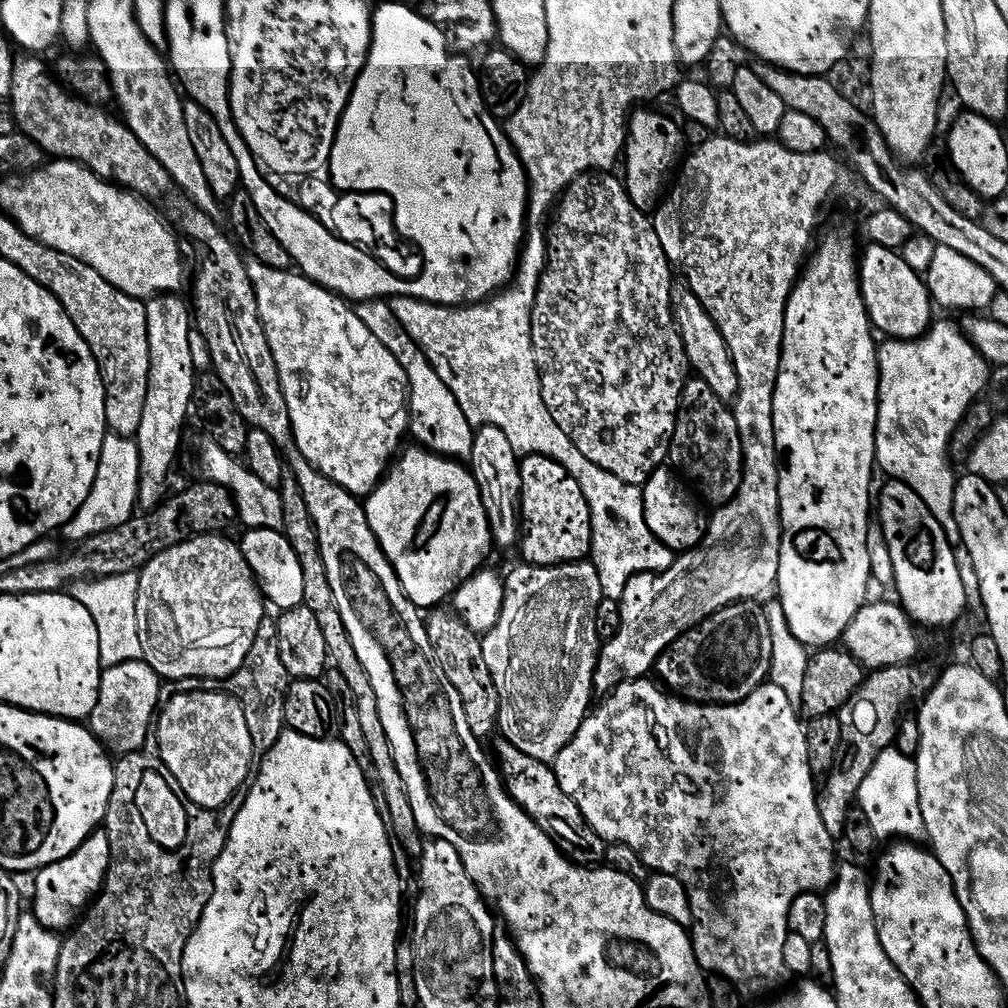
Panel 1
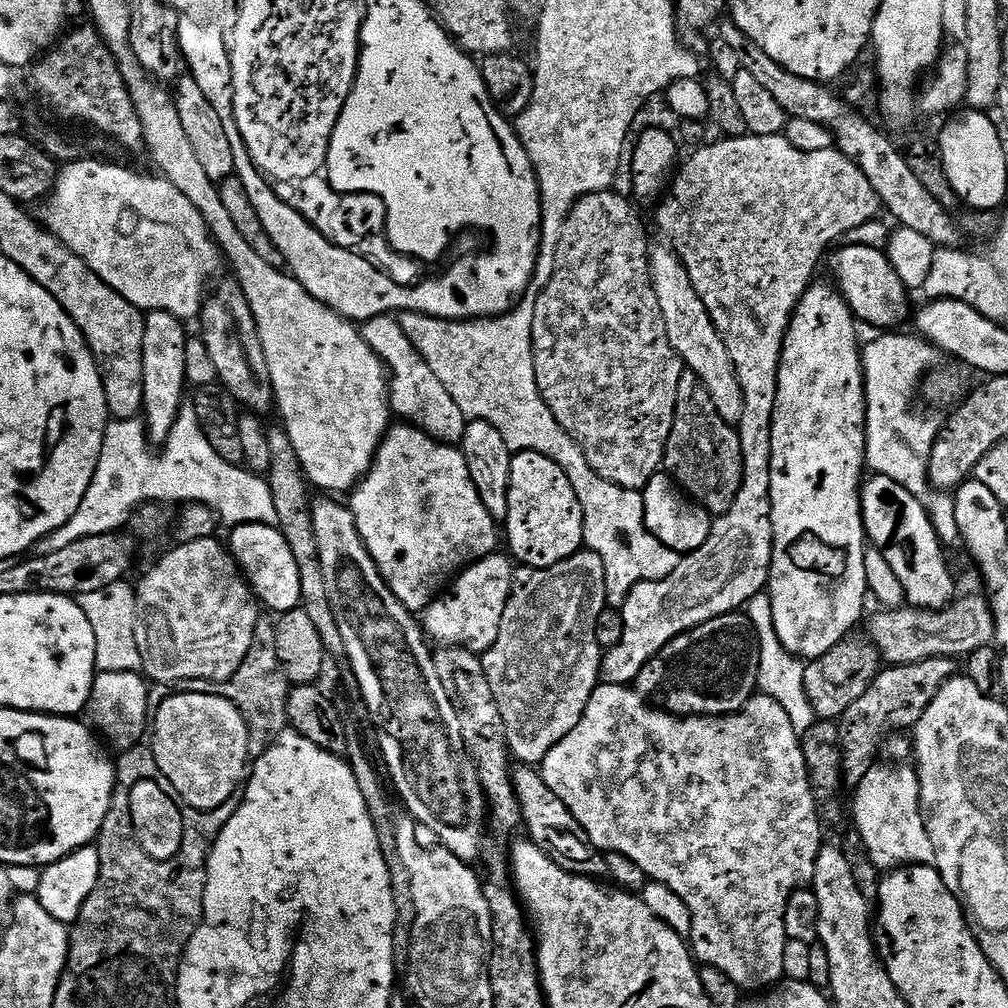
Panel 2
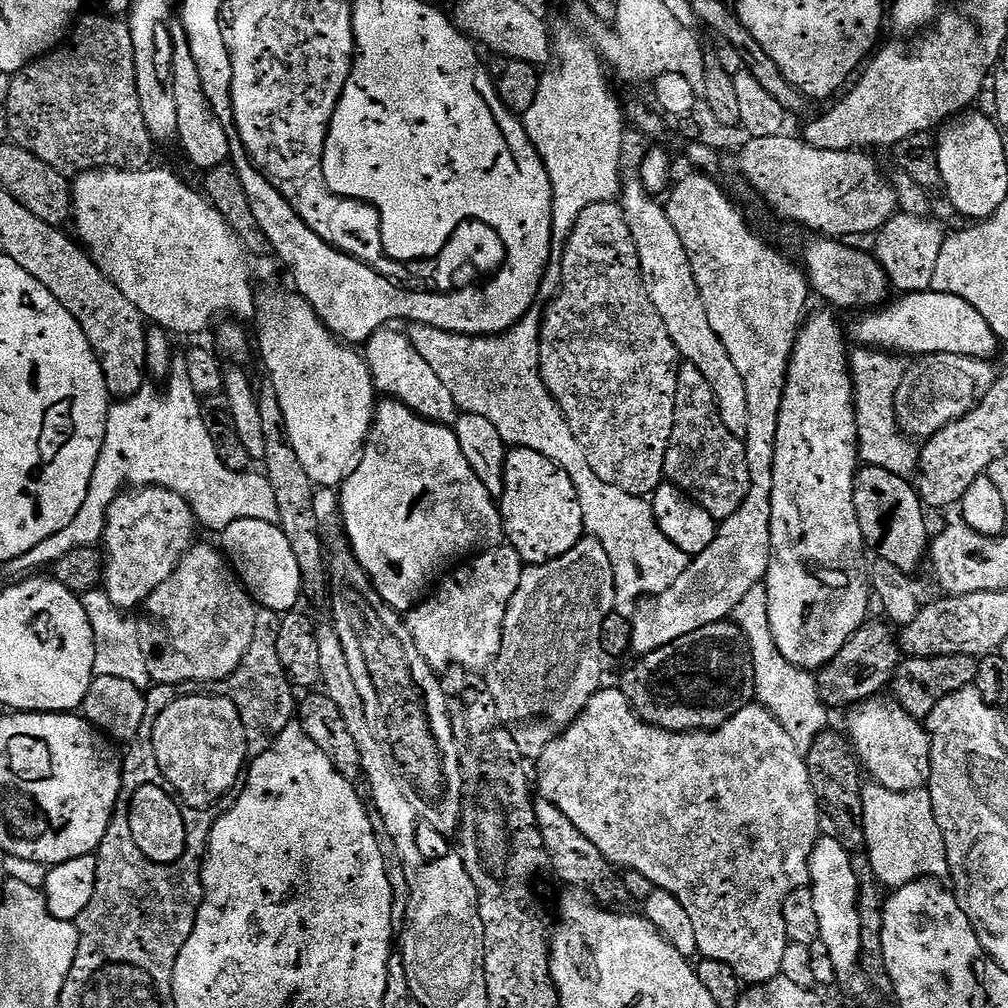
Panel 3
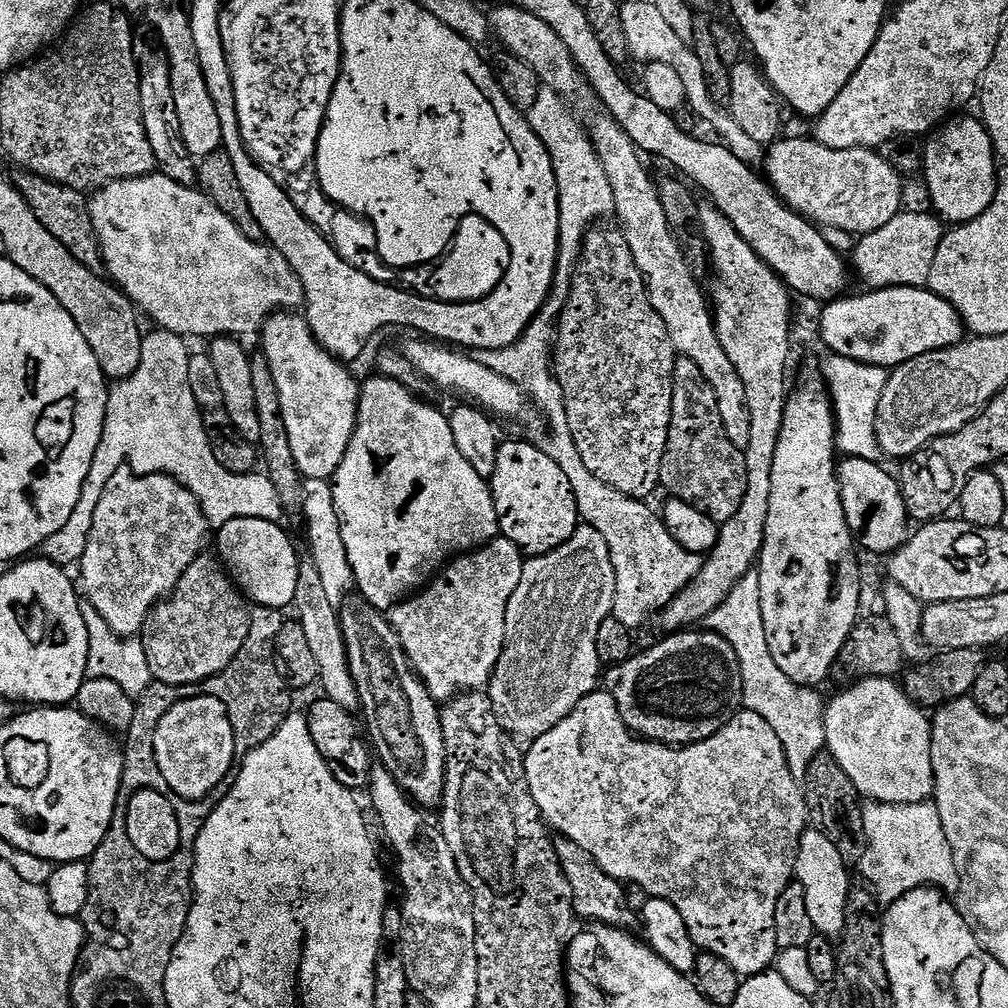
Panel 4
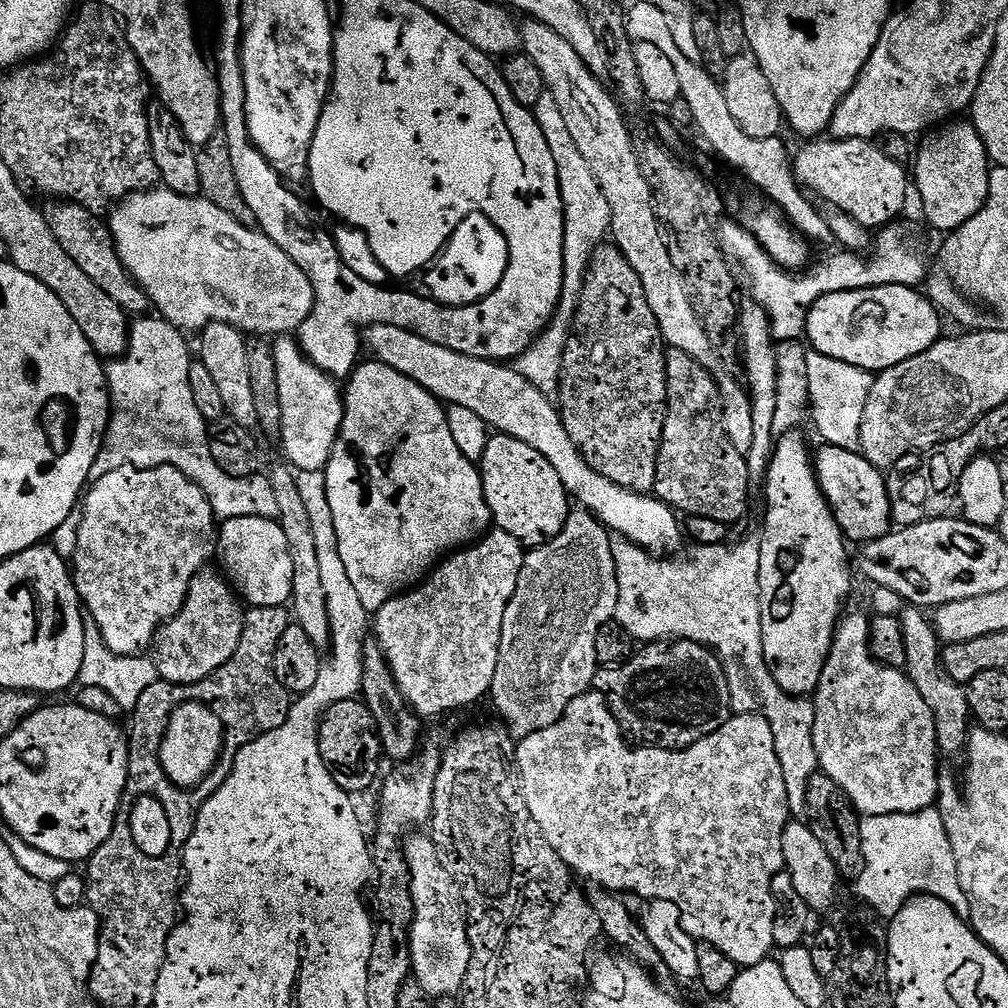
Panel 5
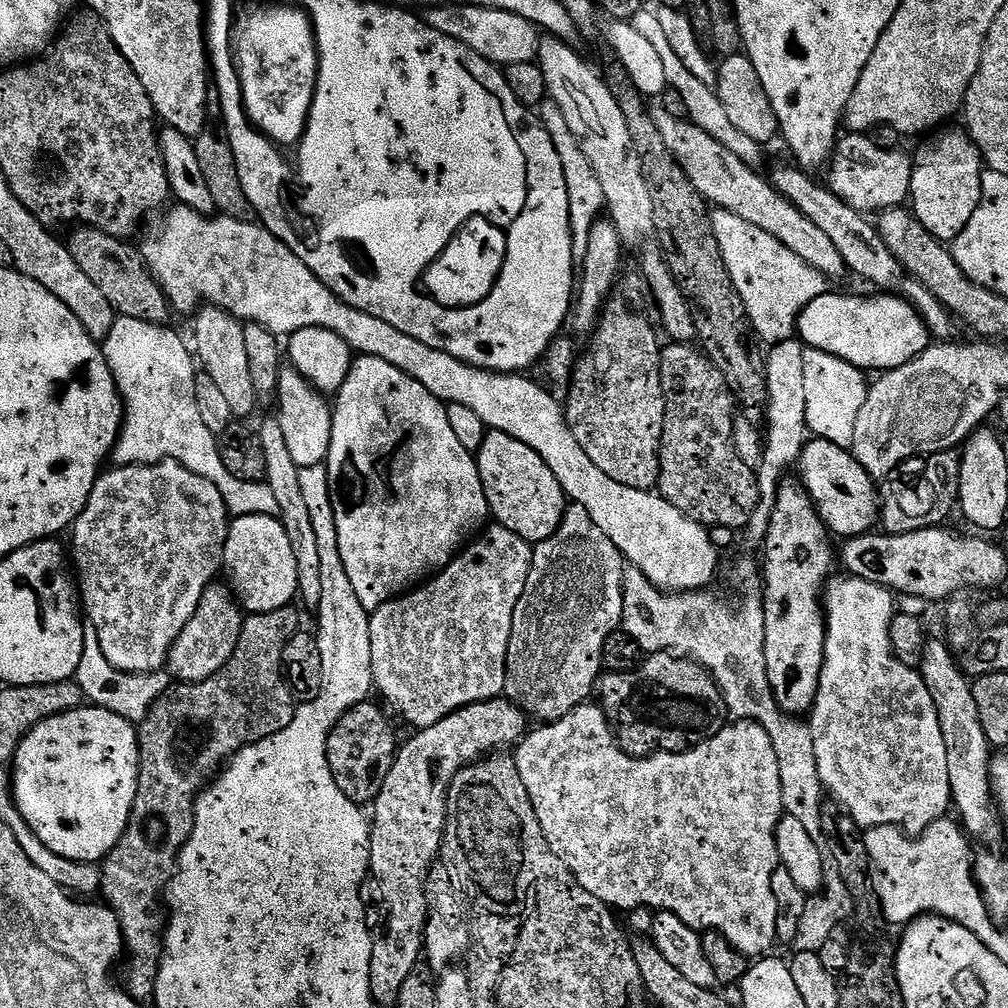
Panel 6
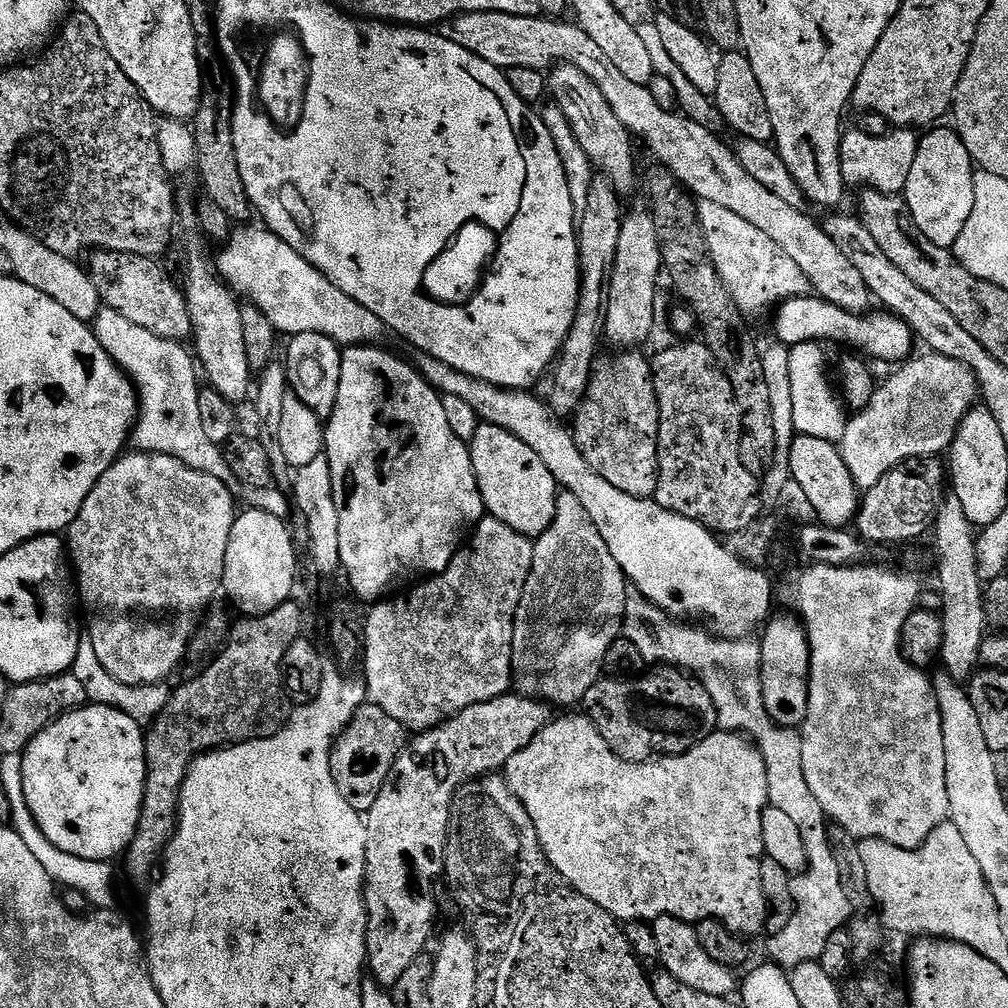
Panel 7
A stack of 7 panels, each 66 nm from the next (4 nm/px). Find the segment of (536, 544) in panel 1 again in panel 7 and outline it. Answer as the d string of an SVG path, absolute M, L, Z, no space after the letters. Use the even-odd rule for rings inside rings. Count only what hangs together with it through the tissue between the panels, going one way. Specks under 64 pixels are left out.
M483 422L470 441L470 451L487 515L523 536L542 535L554 522L558 495L556 479L550 470L546 470L546 462L542 462L522 438L514 438L514 434Z

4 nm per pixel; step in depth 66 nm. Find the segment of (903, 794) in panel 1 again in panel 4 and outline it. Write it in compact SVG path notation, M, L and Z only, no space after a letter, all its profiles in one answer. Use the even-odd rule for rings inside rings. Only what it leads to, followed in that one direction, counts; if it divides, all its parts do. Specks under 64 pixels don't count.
M868 802L863 805L865 838L867 844L858 869L865 876L867 887L876 893L877 900L885 905L893 904L915 888L939 888L952 894L960 887L958 870L954 866L954 854L950 842L946 842L946 830L942 830L942 814L938 814L935 802L922 804L878 804Z

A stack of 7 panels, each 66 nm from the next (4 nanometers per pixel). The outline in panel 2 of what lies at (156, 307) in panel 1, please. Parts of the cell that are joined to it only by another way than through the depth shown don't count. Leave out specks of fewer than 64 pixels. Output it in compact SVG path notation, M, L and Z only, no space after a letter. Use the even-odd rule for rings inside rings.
M149 312L144 318L142 334L142 390L144 406L142 419L148 430L149 441L167 440L181 408L185 407L184 388L188 384L186 374L186 346L190 332L185 321L174 314ZM157 440L157 441L156 441Z

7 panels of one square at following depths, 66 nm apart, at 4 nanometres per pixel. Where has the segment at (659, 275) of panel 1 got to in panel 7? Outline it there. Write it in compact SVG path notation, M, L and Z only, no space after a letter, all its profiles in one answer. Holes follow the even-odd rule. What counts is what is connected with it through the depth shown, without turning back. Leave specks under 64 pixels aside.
M624 350L608 365L597 367L588 383L584 401L574 413L574 435L580 453L592 469L622 494L652 498L656 495L660 459L660 411L652 381L649 357L640 350Z

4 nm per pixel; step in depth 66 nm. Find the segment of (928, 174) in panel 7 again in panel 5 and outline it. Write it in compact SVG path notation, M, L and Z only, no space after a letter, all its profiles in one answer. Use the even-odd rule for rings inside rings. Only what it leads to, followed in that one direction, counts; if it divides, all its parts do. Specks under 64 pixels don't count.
M972 123L943 128L932 134L937 136L929 135L929 140L919 145L914 161L914 188L920 191L925 218L938 231L951 234L970 222L970 218L974 218L974 214L978 214L988 201L990 161L986 146Z

